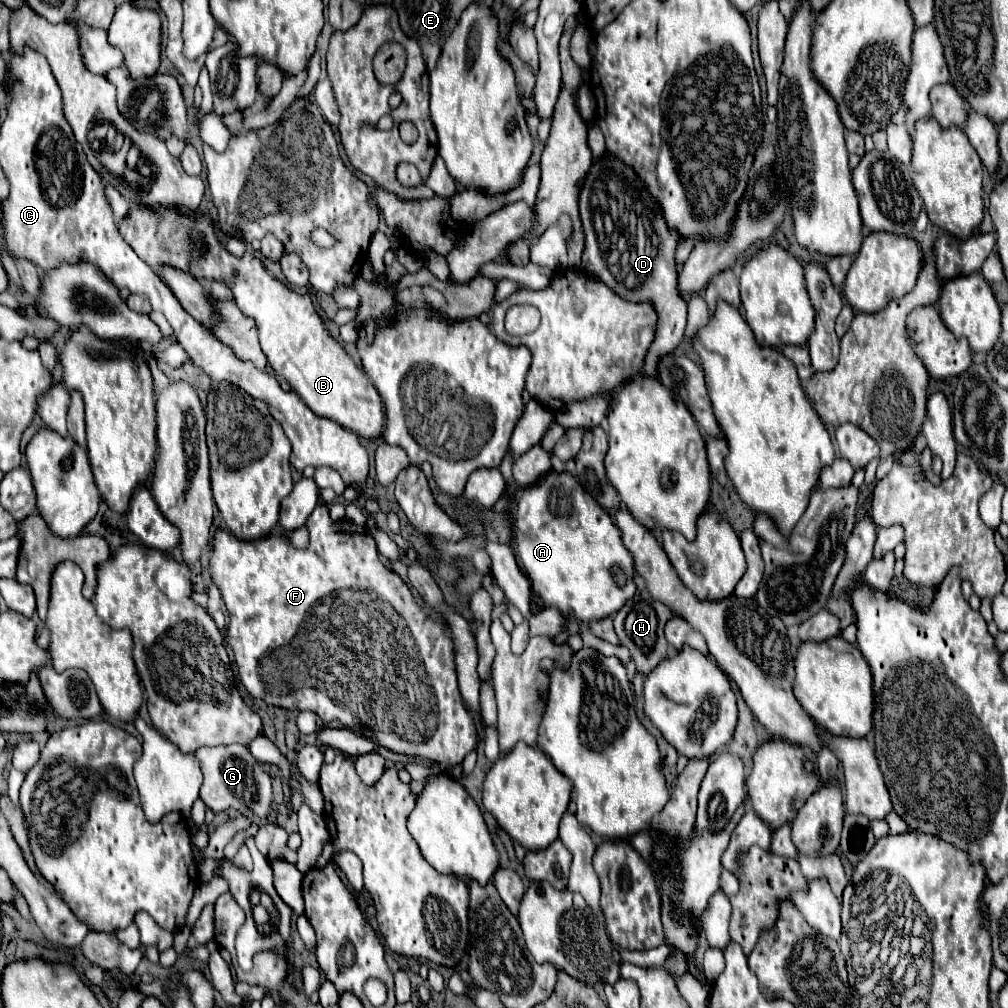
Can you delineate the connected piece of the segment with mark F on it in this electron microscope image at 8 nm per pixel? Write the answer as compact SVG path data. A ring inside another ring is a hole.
M324 503L316 505L305 526L309 532L309 545L302 551L292 547L284 537L266 537L264 543L246 543L246 541L232 537L232 533L228 533L228 529L224 529L224 527L216 529L216 533L214 533L214 547L212 547L212 557L210 557L212 583L220 589L222 599L224 599L228 613L230 613L228 645L234 651L240 679L242 679L246 691L252 697L266 701L268 705L276 705L276 707L284 707L284 709L298 709L298 711L310 709L324 723L336 719L344 727L358 731L362 735L372 733L372 739L380 747L386 747L394 753L430 759L430 761L436 761L438 765L448 767L448 769L462 763L466 753L474 751L474 747L478 743L478 729L476 729L476 723L474 723L472 715L468 713L468 709L464 707L464 701L460 697L458 679L456 679L456 663L454 663L456 649L454 649L450 627L446 623L436 623L434 619L430 619L416 605L406 583L392 569L382 565L382 561L378 559L376 543L368 533L368 527L360 527L346 517L340 521L332 521Z

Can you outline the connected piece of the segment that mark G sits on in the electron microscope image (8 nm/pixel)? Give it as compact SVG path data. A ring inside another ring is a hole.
M230 745L230 747L208 747L206 753L196 753L200 761L200 769L204 773L204 783L200 787L200 799L204 805L222 813L226 809L250 811L258 817L268 817L272 811L272 785L268 773L262 771L260 763L252 757L248 747Z

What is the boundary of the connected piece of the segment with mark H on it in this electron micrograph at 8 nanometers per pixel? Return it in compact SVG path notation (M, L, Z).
M640 575L636 577L636 585L638 587L636 587L634 597L628 599L624 603L624 607L614 615L614 631L620 637L620 643L624 647L628 647L628 651L636 663L636 669L640 673L648 675L664 657L668 657L668 641L664 637L664 625L668 623L668 619L674 617L674 611L666 603L650 597L646 583Z

